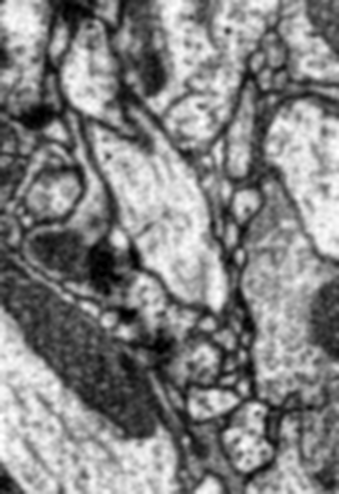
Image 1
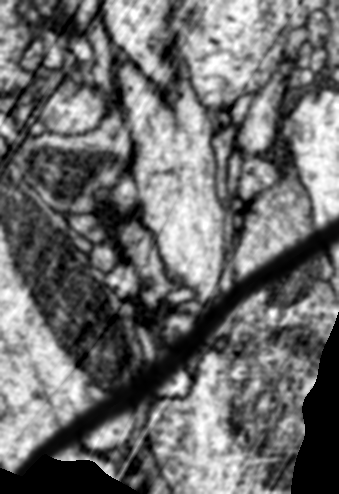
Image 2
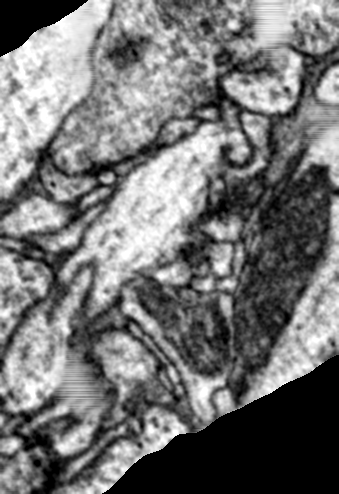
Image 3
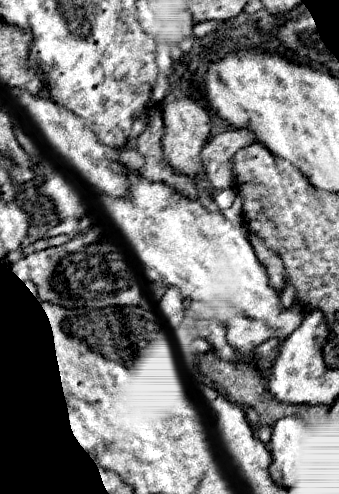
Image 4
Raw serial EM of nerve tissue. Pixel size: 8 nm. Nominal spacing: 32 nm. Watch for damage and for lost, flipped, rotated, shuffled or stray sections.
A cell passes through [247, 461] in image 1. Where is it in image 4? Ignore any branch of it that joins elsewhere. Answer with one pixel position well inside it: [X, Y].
[298, 375]

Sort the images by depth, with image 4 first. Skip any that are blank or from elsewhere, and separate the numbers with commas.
4, 3, 2, 1

